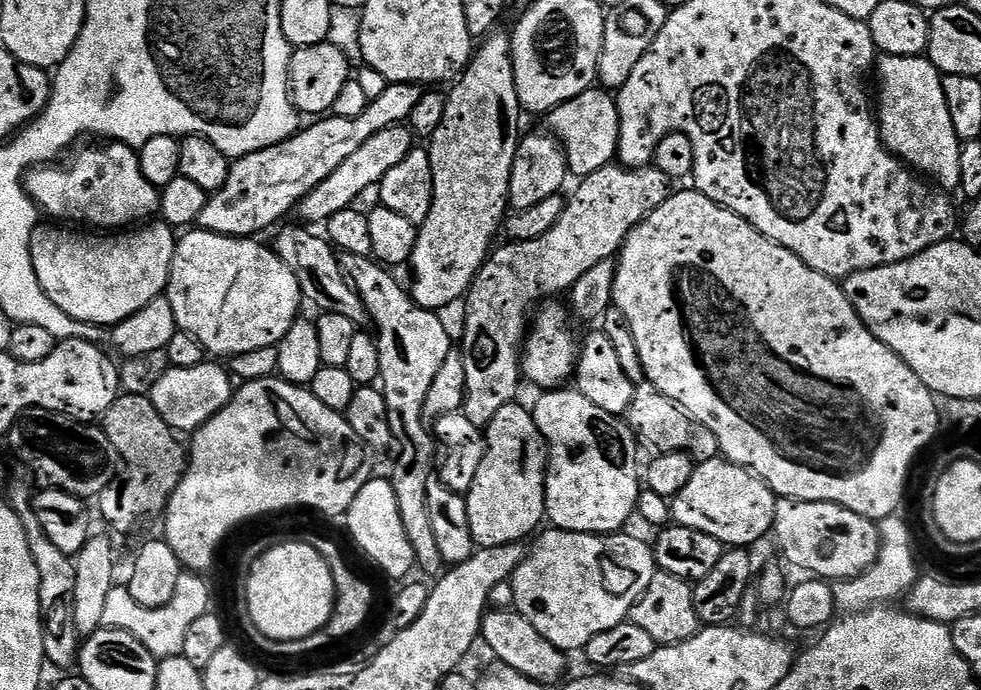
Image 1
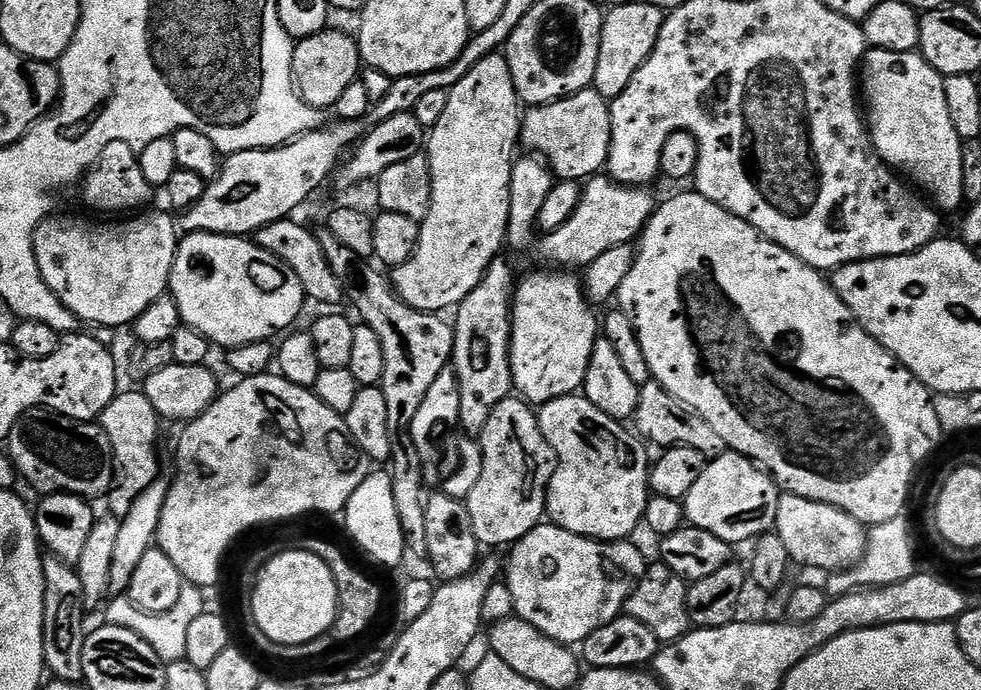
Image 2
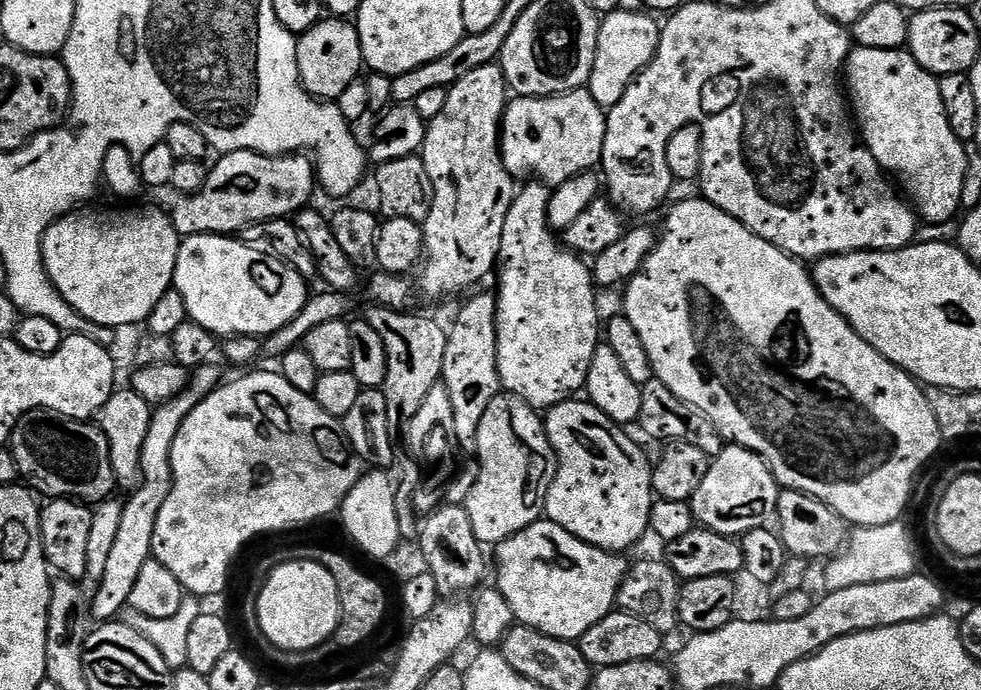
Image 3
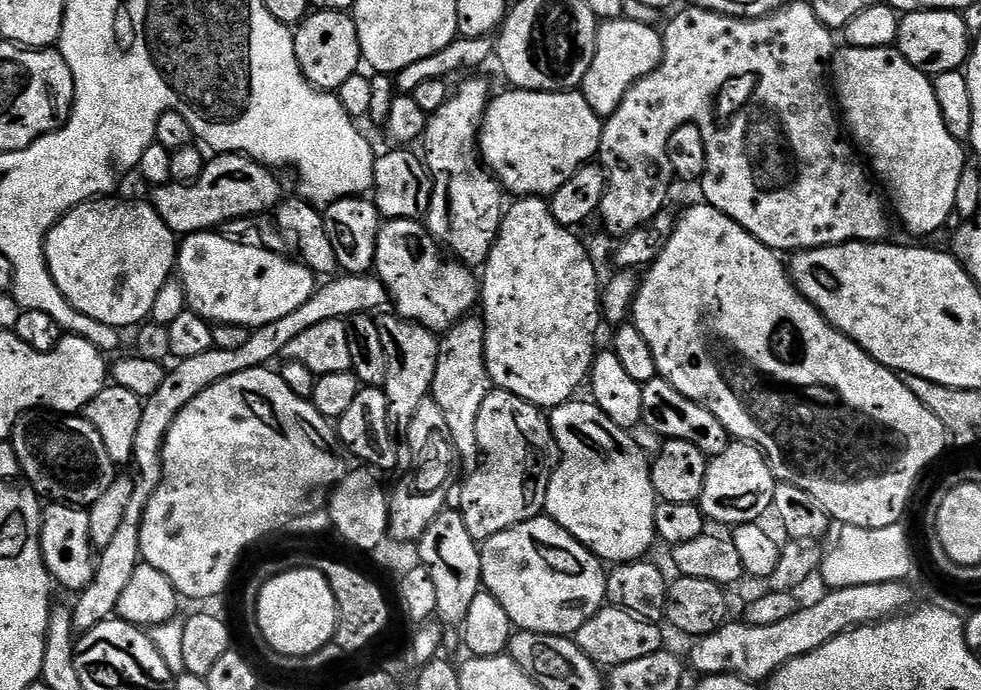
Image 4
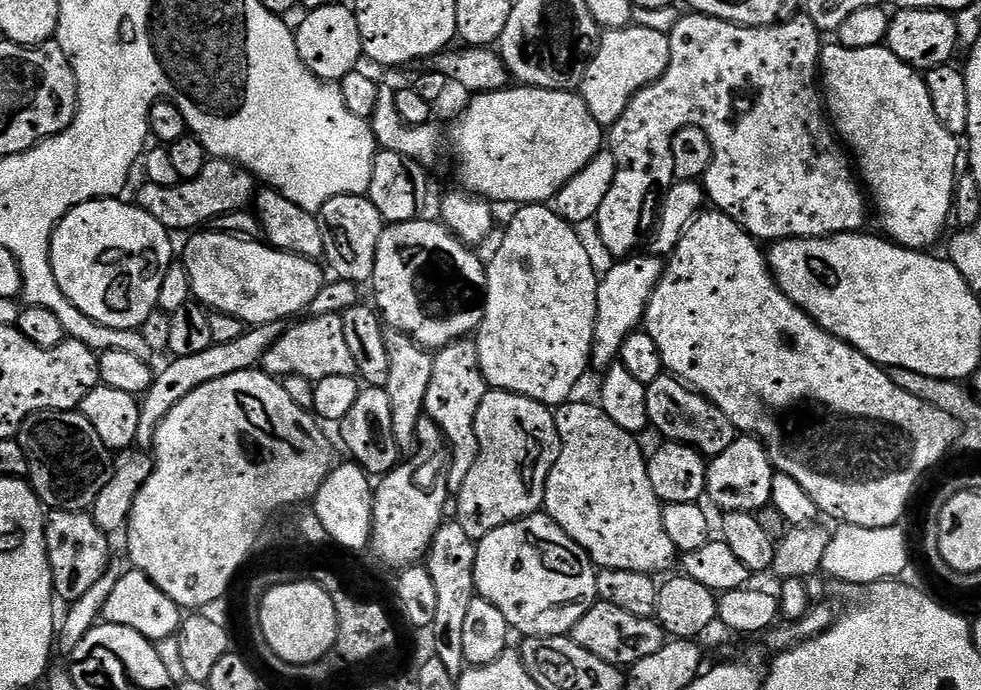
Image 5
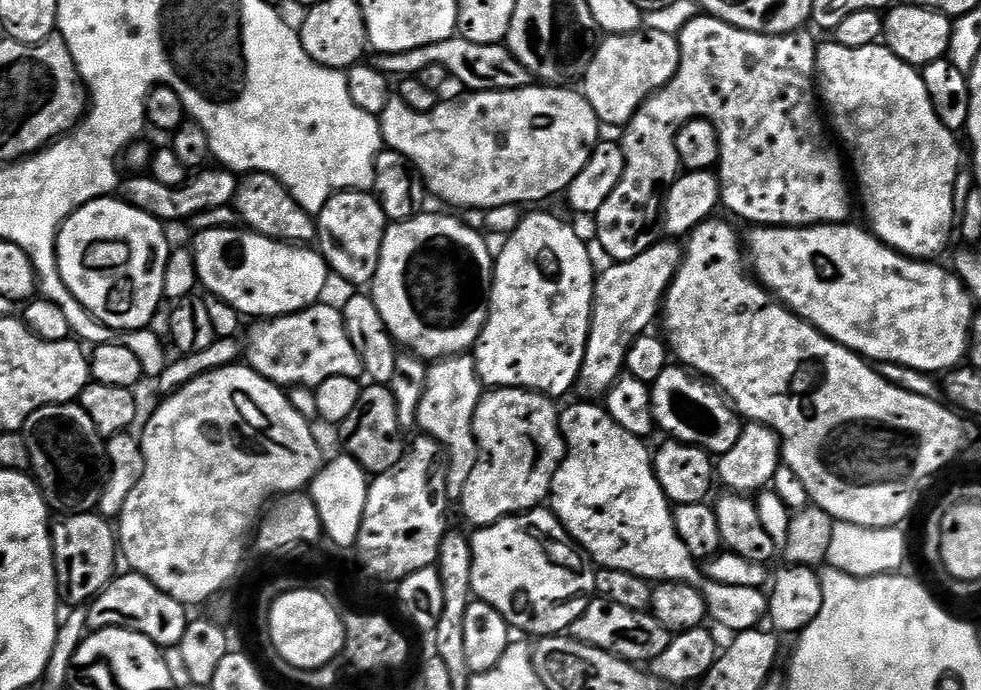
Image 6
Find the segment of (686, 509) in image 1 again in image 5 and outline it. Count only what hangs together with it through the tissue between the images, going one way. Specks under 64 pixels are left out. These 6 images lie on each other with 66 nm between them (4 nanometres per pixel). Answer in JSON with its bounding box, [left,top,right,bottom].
[707,435,774,514]

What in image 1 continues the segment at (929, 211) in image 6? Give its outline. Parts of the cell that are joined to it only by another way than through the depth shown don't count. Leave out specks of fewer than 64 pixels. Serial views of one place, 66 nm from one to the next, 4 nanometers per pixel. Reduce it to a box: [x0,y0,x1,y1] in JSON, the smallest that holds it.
[874,55,962,189]

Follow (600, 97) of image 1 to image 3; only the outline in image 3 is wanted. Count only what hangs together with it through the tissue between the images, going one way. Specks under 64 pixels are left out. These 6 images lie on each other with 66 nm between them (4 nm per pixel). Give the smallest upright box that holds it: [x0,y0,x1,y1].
[500,87,606,186]

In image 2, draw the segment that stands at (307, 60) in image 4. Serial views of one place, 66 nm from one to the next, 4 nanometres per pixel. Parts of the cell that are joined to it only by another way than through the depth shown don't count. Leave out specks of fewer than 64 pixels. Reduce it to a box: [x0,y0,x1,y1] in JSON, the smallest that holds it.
[292,30,361,110]

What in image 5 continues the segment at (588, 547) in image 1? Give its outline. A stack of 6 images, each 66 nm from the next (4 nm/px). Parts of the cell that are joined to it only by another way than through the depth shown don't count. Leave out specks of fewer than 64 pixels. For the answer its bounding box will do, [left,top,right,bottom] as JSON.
[474,514,598,637]

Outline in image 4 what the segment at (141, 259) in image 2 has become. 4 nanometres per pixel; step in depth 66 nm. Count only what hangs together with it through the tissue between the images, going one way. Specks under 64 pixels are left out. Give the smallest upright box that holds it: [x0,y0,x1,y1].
[44,198,178,328]

